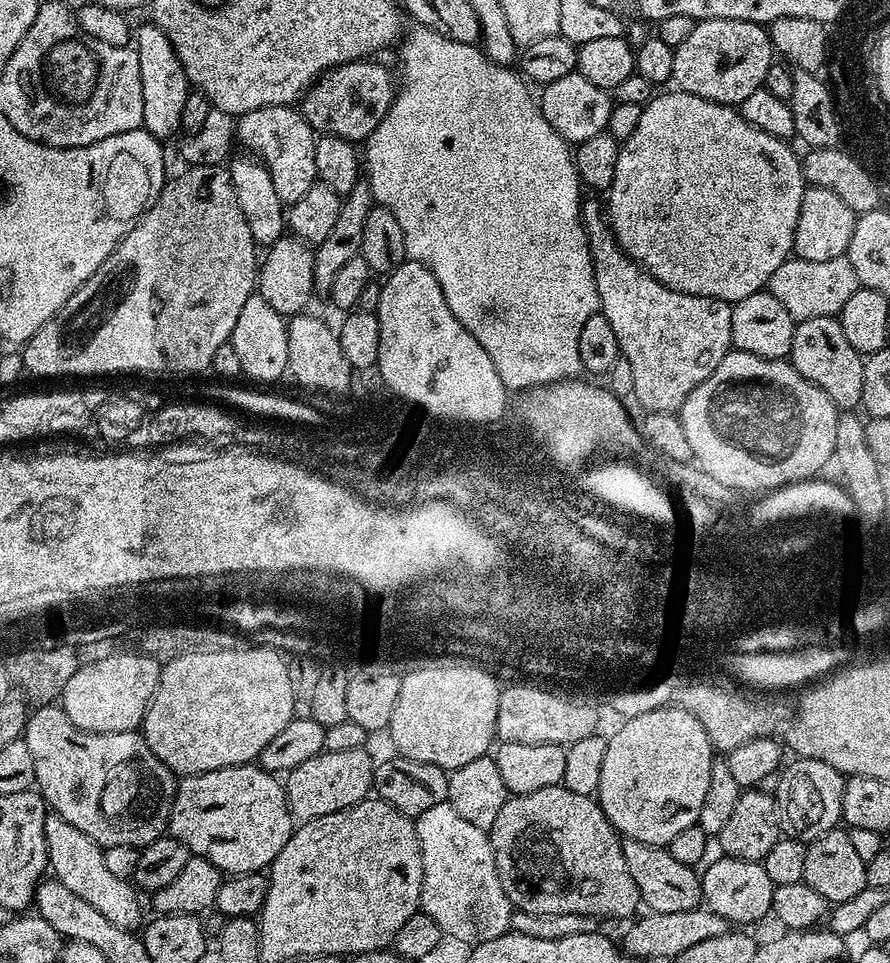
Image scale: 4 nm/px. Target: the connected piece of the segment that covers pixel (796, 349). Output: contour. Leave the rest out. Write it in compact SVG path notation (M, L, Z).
M836 316L799 321L794 330L790 362L802 378L822 389L836 403L837 409L856 410L861 407L864 356L846 342L846 334Z

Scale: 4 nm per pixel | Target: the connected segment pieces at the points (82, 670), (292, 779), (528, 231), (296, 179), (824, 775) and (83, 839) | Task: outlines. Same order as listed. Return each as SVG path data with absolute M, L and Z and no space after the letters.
M136 650L121 651L119 656L104 658L92 665L81 664L64 687L62 697L64 712L70 718L70 722L74 722L74 726L87 732L135 732L143 725L144 716L148 713L148 703L156 693L161 667L160 660Z
M364 748L342 750L341 752L320 752L310 762L293 768L286 776L288 809L297 821L303 822L322 818L322 814L334 814L346 810L373 791L372 769L374 760L367 756Z
M412 26L409 32L407 29L403 33L399 48L400 76L398 72L396 97L386 118L378 122L374 134L368 136L362 148L362 172L372 191L373 201L398 218L398 226L402 226L406 242L405 257L426 266L434 278L438 278L438 286L442 286L442 294L446 294L446 306L450 306L454 318L462 322L464 329L474 334L482 350L490 354L490 362L494 362L494 370L498 370L498 378L505 389L528 390L533 386L546 386L555 380L575 377L580 362L578 334L582 334L586 318L600 312L600 299L598 286L594 282L588 233L584 230L582 219L582 185L576 172L573 149L568 141L560 137L558 130L546 122L534 92L532 96L533 89L525 83L521 73L494 63L476 44L454 42L427 26Z
M275 104L274 106L262 106L258 110L250 110L242 114L235 121L234 136L241 144L241 149L247 150L255 159L264 164L274 182L274 190L278 190L278 198L282 198L285 206L290 206L310 190L310 186L317 184L316 167L314 166L314 146L318 133L312 129L310 122L295 107L286 104Z
M796 758L793 761L789 768L787 765L780 772L778 790L775 794L776 809L780 812L780 831L785 837L811 842L841 823L845 777L838 770L834 770L834 766L826 766L826 762L821 760Z
M55 814L45 815L44 833L46 834L46 846L48 847L48 868L51 875L62 886L67 886L73 894L78 894L85 902L90 902L98 914L102 914L114 926L122 926L129 930L141 927L140 900L137 889L131 883L122 878L114 878L106 867L104 848L95 844L78 826L70 826L66 818Z

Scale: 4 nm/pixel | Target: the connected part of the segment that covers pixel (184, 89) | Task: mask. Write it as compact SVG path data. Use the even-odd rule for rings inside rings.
M145 22L137 32L135 29L134 47L138 54L138 74L142 74L142 127L156 140L167 142L175 132L181 131L182 106L186 106L190 91L186 70L182 70L174 46L156 24Z

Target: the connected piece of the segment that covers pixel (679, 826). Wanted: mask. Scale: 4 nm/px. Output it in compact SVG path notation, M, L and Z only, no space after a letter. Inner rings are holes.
M664 707L625 719L613 736L607 737L606 758L602 761L602 782L598 803L606 818L621 837L643 844L667 846L686 826L700 819L700 807L706 802L710 770L714 763L714 745L702 722L685 708Z

